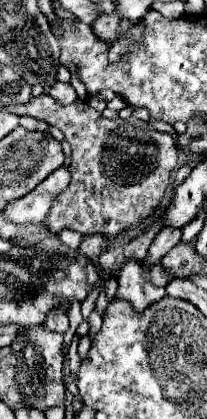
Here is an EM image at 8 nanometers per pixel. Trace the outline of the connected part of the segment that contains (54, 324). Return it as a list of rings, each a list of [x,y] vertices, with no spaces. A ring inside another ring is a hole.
[[[58,308],[58,310],[52,310],[48,312],[46,320],[42,322],[42,328],[44,330],[50,330],[50,332],[60,332],[60,334],[66,334],[66,330],[70,328],[68,324],[68,316]]]

